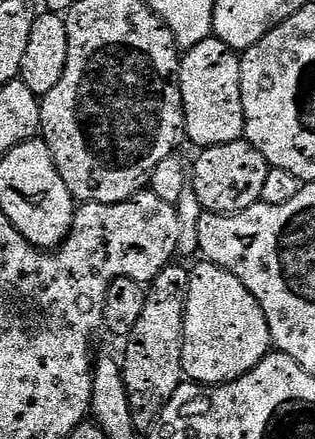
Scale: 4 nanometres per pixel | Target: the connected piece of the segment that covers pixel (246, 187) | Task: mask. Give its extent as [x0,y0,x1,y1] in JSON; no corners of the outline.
[192,141,271,215]

